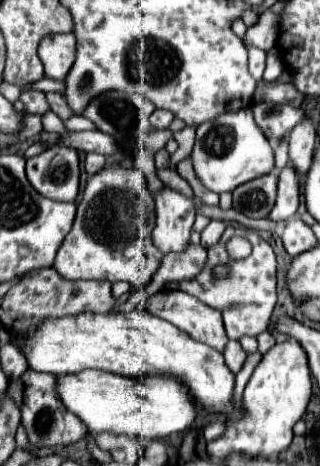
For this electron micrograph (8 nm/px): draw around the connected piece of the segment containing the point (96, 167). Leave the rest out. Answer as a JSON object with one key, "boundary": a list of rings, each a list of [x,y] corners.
{"boundary":[[[89,152],[86,154],[85,170],[89,174],[94,174],[104,167],[106,157],[102,154]]]}

